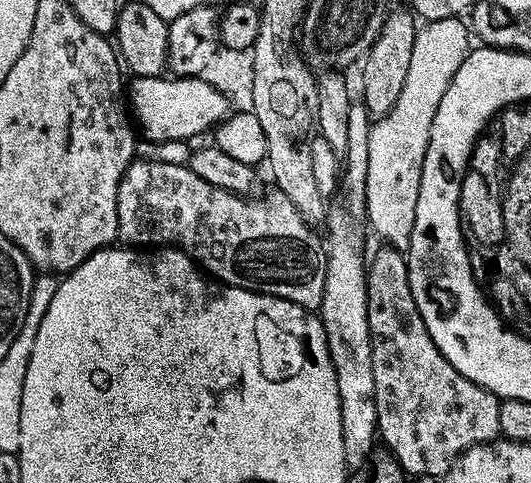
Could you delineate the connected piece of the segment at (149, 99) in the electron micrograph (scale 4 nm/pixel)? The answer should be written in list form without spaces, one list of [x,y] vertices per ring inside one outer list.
[[[134,77],[127,98],[136,123],[153,144],[189,142],[191,138],[214,131],[231,113],[228,97],[201,78]]]

